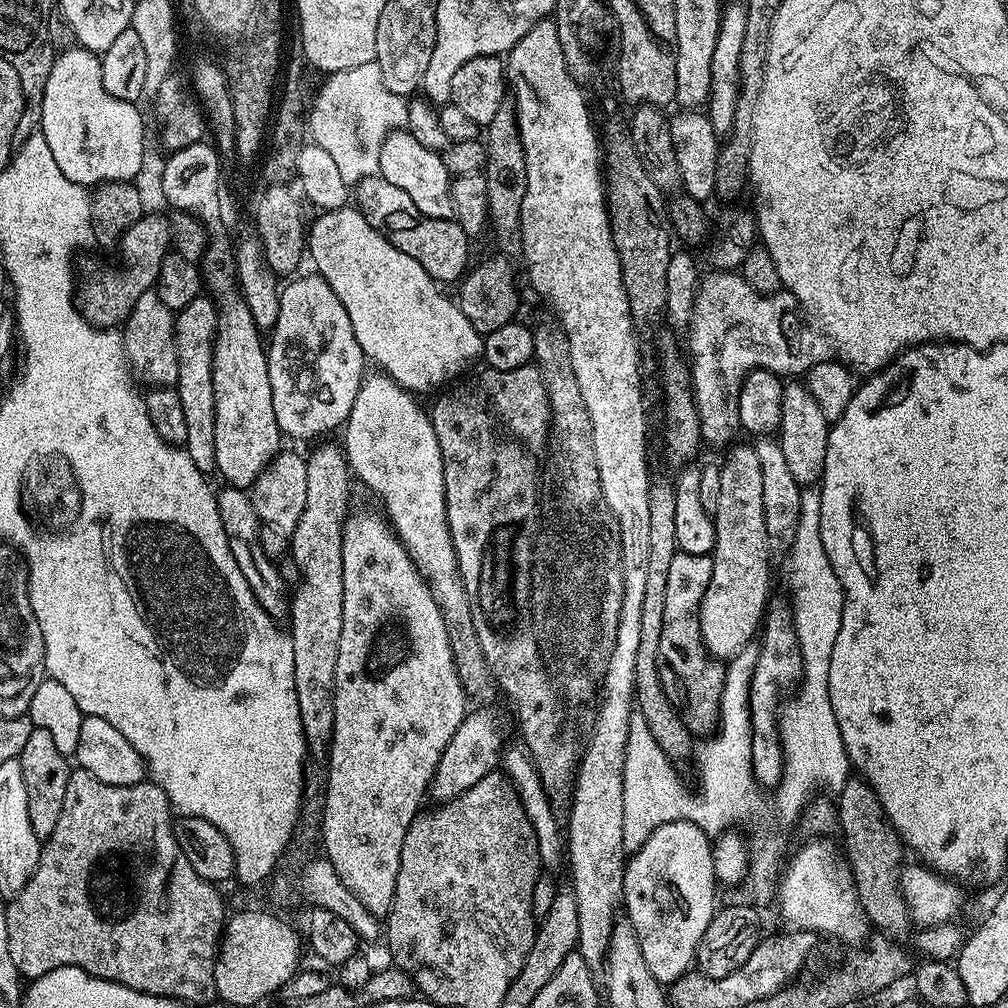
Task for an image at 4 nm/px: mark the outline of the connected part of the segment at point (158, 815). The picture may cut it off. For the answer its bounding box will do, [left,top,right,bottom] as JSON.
[6,767,226,1006]

